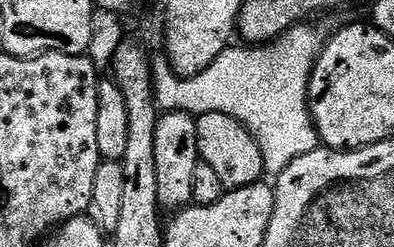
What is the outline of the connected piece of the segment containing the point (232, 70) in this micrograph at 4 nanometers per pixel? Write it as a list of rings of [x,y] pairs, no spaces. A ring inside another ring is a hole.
[[[311,23],[296,24],[289,32],[282,33],[277,40],[263,46],[229,46],[225,48],[206,70],[202,70],[195,78],[178,78],[176,71],[168,65],[167,59],[153,59],[150,64],[152,73],[152,95],[154,103],[161,113],[187,112],[190,116],[202,114],[230,114],[258,142],[258,150],[262,150],[264,171],[269,177],[281,176],[302,154],[310,154],[318,146],[316,126],[312,115],[308,112],[308,80],[312,76],[312,67],[316,65],[320,52],[324,49],[326,40]]]

